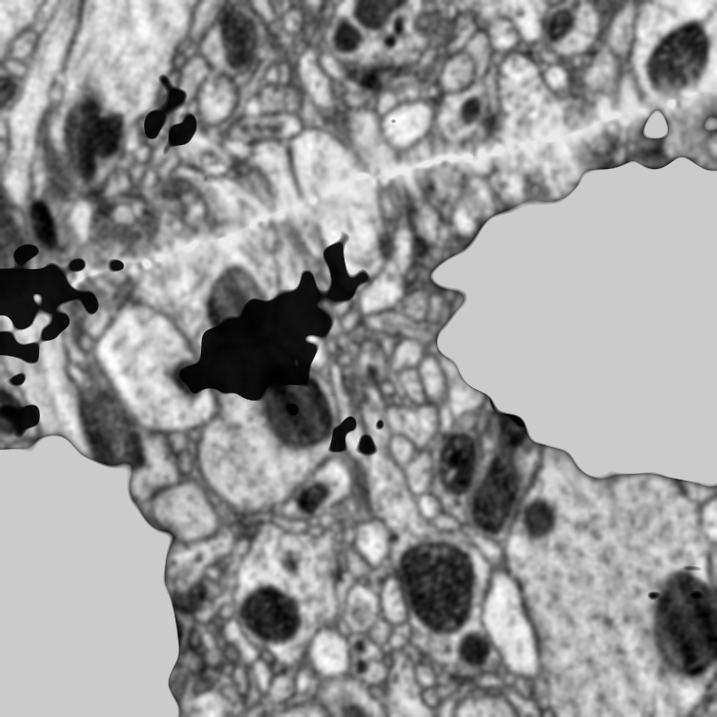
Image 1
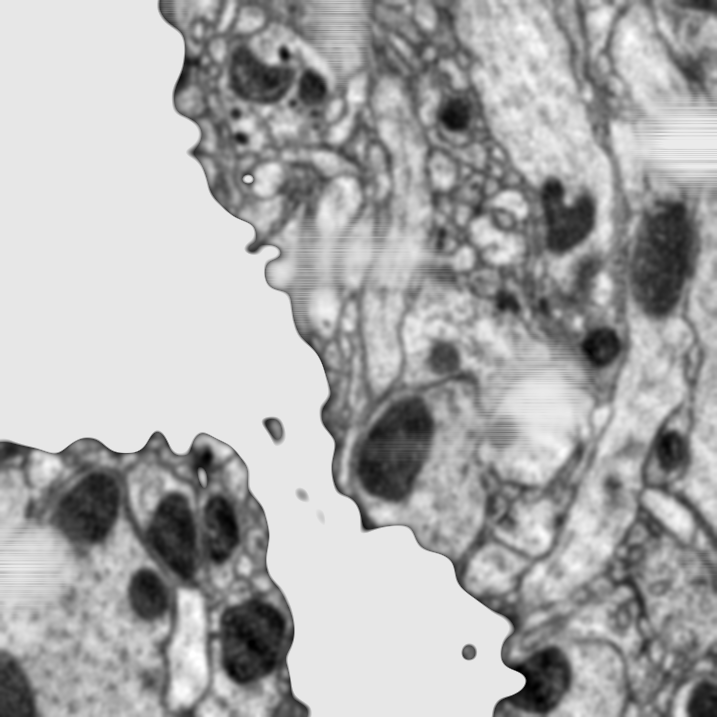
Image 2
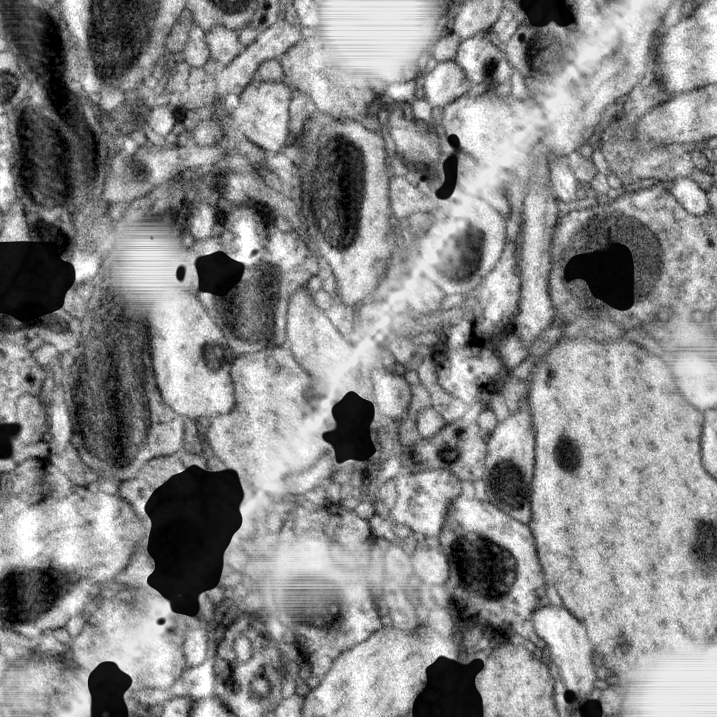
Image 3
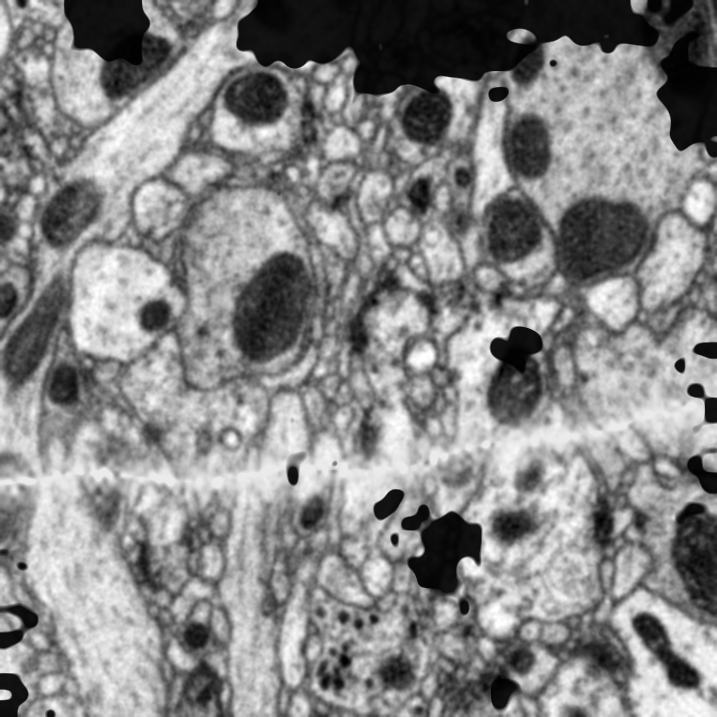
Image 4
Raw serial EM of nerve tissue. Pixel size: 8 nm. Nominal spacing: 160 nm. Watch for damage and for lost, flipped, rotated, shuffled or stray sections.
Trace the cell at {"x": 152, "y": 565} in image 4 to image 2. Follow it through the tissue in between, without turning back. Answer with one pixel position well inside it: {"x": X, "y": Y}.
{"x": 498, "y": 248}

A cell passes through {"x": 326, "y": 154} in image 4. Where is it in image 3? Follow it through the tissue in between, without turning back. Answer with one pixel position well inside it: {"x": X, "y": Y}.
{"x": 422, "y": 497}

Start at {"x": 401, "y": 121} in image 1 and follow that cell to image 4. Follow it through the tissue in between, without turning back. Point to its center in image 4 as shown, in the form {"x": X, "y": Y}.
{"x": 377, "y": 574}

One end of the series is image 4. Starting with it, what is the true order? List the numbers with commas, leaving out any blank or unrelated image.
4, 2, 1, 3

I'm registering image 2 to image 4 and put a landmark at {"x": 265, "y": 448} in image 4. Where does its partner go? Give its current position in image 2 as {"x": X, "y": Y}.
{"x": 409, "y": 305}

